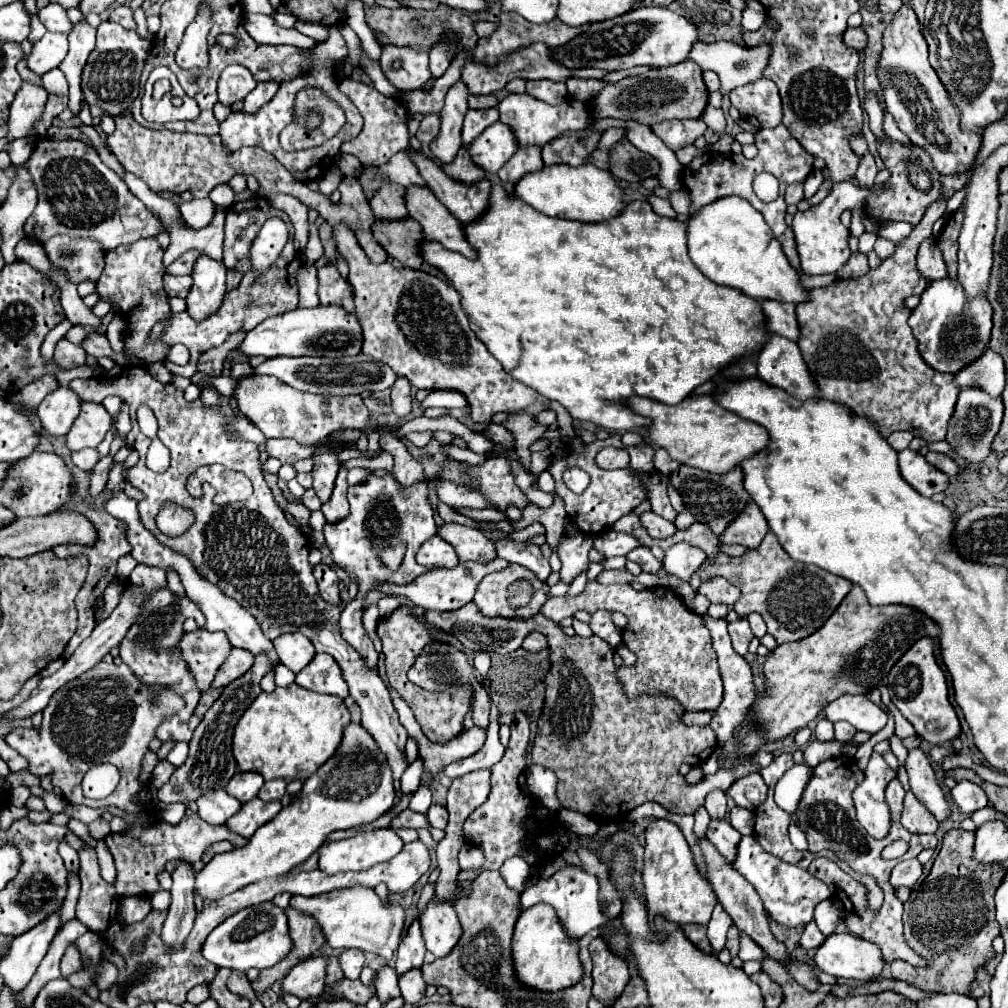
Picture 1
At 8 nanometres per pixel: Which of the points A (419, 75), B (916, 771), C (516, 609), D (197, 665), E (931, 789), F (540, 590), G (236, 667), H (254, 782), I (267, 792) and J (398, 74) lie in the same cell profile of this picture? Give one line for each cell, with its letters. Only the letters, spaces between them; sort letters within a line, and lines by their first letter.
A J
B E
C F
D
G
H
I

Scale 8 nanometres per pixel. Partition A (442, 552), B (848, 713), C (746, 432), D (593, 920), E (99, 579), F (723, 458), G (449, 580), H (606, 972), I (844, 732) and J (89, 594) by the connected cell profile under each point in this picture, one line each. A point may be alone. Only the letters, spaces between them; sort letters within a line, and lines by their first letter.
A
B
C F
D
E J
G
H
I

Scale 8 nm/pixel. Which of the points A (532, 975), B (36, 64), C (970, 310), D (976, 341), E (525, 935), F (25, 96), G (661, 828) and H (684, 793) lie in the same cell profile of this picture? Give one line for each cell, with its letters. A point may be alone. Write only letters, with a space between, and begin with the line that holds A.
A E
B
C D
F
G
H

